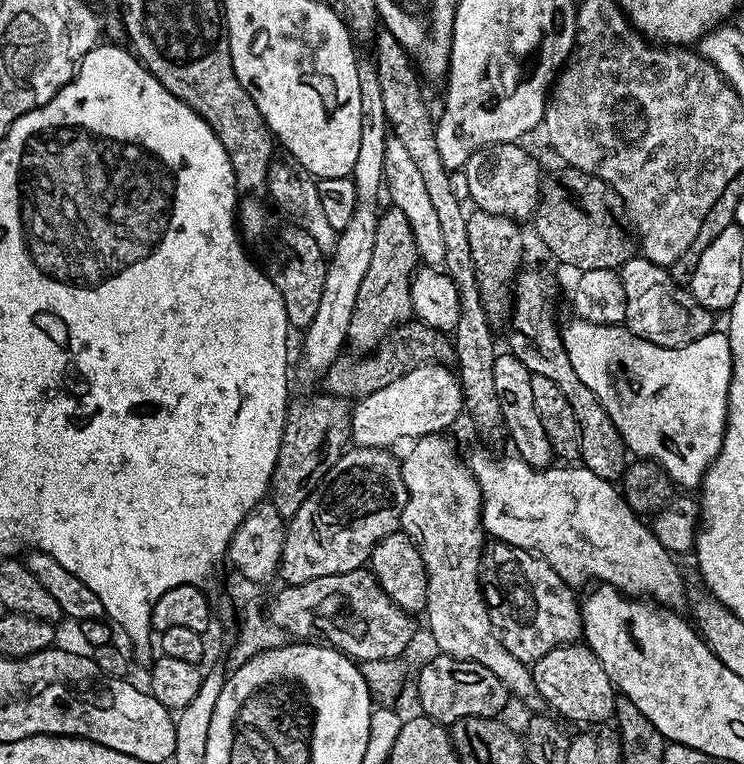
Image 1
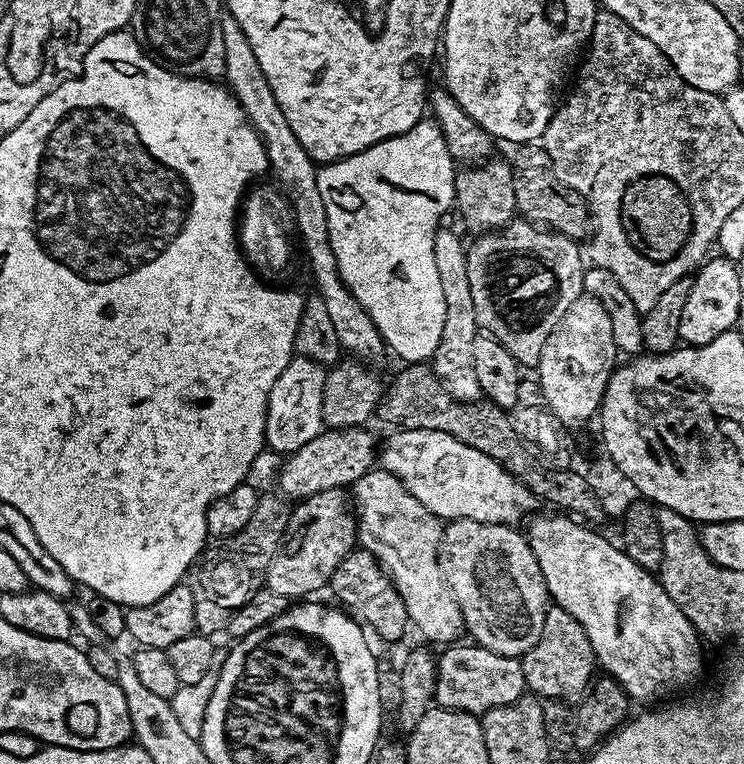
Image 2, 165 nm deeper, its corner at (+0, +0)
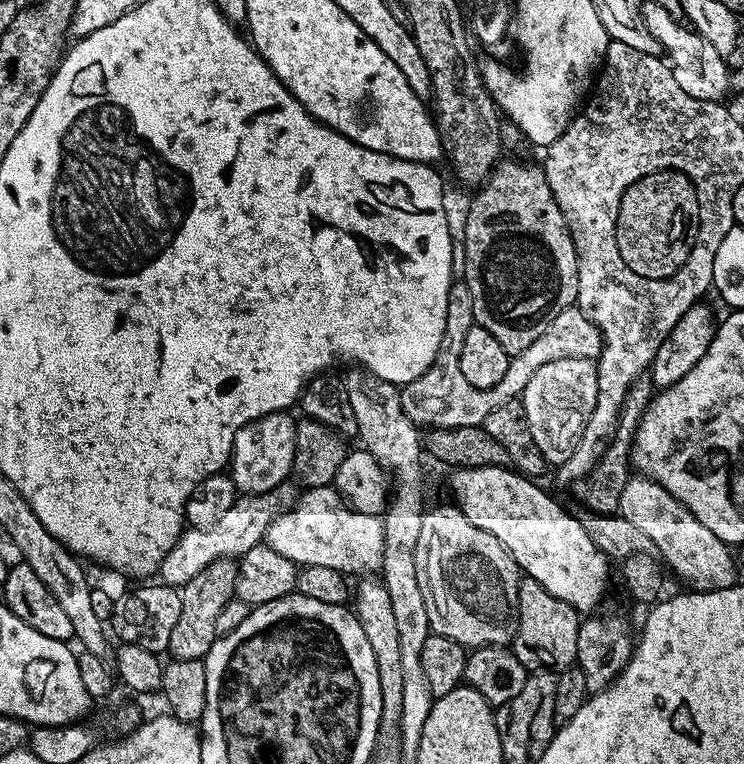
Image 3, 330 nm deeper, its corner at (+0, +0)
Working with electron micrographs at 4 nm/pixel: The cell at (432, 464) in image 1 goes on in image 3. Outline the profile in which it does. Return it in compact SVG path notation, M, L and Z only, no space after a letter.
M335 487L309 488L297 499L296 505L291 510L283 512L268 527L266 543L278 554L282 554L282 558L290 558L296 565L305 568L326 566L343 574L348 574L349 571L376 574L382 569L384 557L384 522L380 516L371 516L356 511L346 503Z

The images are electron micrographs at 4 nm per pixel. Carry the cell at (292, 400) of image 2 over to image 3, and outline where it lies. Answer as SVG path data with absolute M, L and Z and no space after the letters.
M287 411L271 412L238 430L230 461L230 475L236 484L237 493L260 496L264 492L274 490L293 475L297 421L291 420L288 415Z

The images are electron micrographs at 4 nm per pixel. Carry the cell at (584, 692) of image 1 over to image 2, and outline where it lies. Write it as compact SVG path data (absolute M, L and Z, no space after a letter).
M550 606L546 610L546 622L542 622L542 634L534 646L522 657L524 687L529 693L544 700L576 702L587 693L597 671L596 655L586 638L586 630L566 610Z

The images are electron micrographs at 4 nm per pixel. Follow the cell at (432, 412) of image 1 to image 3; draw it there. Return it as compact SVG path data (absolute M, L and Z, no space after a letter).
M285 482L274 490L264 492L260 496L241 495L226 510L226 514L218 521L217 525L210 526L210 530L188 528L181 532L180 539L166 554L158 569L159 583L167 586L182 586L190 582L196 574L202 574L210 562L225 558L239 558L265 539L268 527L279 518L283 512L288 512L296 505L298 499L297 485Z

